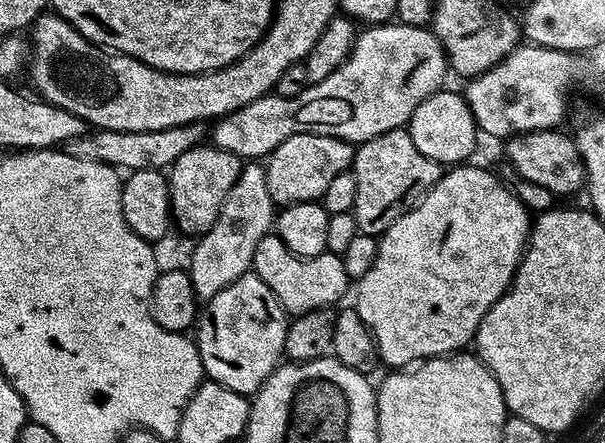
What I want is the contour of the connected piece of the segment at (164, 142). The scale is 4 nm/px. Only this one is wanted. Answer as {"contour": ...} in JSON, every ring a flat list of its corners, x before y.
{"contour":[[193,122,187,126,164,128,156,132,120,132,119,130,91,129,81,134,76,140,67,142,64,149,67,154,76,156,80,160,102,162,106,166,113,166,122,172,132,170,160,170,165,171,184,152,199,145,207,137,208,126,204,122]]}

